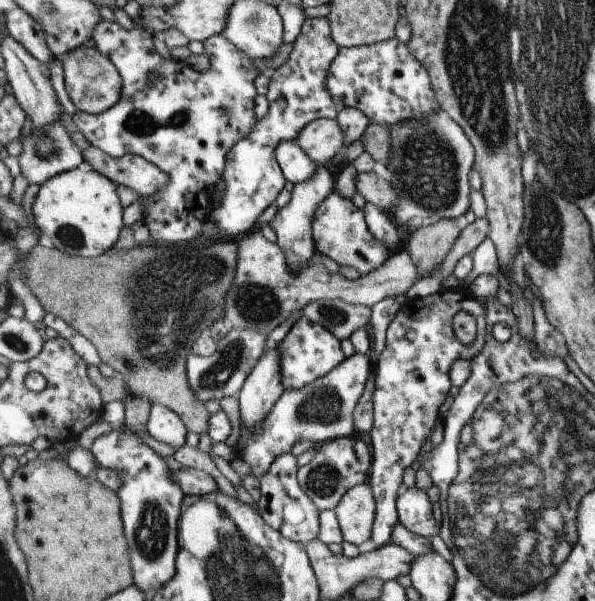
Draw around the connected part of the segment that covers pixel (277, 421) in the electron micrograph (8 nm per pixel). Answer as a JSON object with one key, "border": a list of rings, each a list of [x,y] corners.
{"border":[[[355,352],[327,377],[320,378],[313,385],[303,389],[287,388],[278,398],[269,418],[255,433],[241,428],[238,441],[241,452],[235,451],[236,455],[250,465],[253,475],[261,478],[278,456],[291,452],[301,439],[312,440],[314,447],[317,447],[338,438],[356,438],[354,414],[363,398],[370,377],[370,366],[369,355]]]}

